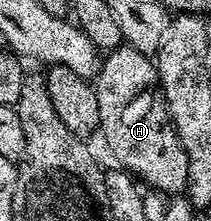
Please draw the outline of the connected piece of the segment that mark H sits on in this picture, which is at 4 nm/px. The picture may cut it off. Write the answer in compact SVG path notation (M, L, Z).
M128 46L112 49L102 59L95 87L101 119L99 132L105 135L114 158L121 163L118 165L142 185L150 184L154 193L184 193L187 154L169 119L169 105L161 95L156 63L146 53Z

